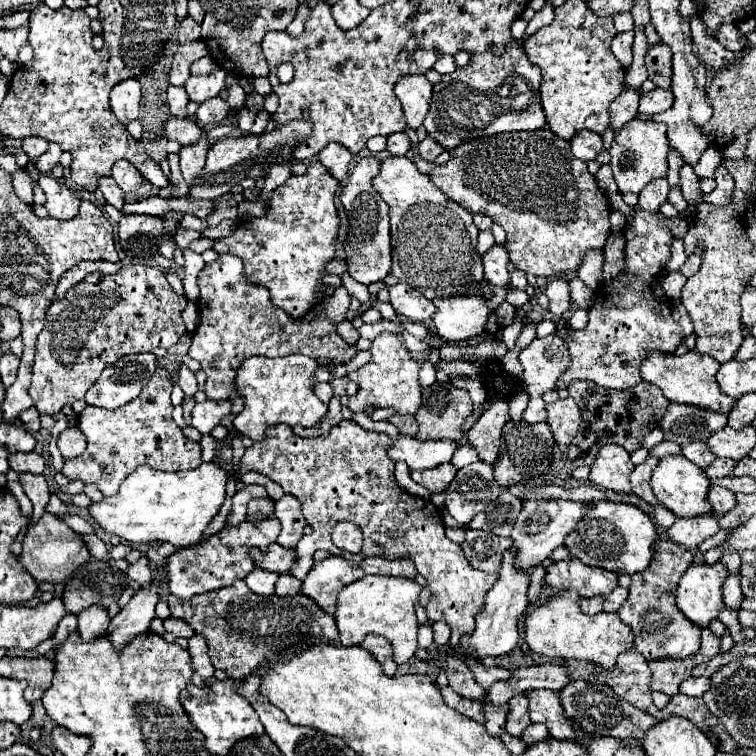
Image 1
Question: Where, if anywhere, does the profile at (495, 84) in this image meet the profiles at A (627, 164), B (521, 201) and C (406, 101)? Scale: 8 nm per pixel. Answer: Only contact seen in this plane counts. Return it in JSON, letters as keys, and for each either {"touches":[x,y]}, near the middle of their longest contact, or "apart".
{"A":"apart","B":{"touches":[497,133]},"C":{"touches":[430,105]}}

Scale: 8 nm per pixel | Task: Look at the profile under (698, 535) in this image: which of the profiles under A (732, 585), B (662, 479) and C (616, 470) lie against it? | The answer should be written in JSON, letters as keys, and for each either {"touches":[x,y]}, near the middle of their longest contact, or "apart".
{"A":"apart","B":{"touches":[696,516]},"C":"apart"}

